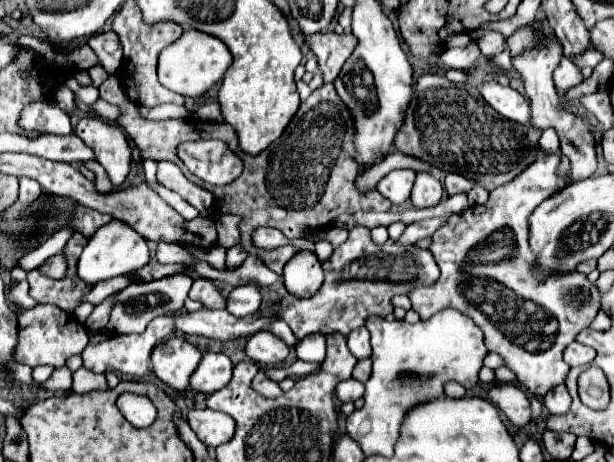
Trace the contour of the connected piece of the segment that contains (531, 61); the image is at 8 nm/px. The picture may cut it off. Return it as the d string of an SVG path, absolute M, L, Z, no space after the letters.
M545 20L543 22L537 22L537 26L547 32L549 40L545 42L545 46L535 48L535 50L527 52L521 58L515 58L513 60L513 66L523 76L523 82L525 82L525 96L531 102L531 126L533 128L539 128L539 130L555 128L555 132L557 132L557 136L561 140L561 154L571 160L571 184L573 184L573 182L579 182L579 180L589 178L597 170L595 136L593 136L593 132L589 130L589 124L583 118L571 114L563 106L561 96L559 96L559 92L557 92L557 88L553 84L553 78L551 78L553 70L557 68L559 60L563 58L563 50L561 50L561 44L557 42L557 38L553 36L551 26Z

